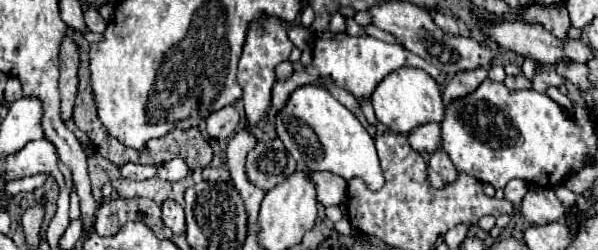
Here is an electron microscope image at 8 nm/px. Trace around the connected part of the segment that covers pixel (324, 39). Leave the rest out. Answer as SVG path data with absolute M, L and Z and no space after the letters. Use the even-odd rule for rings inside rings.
M324 31L320 35L316 35L314 39L314 49L312 49L312 63L304 67L304 71L296 71L292 73L288 79L284 81L276 81L274 83L274 95L272 95L272 105L268 109L268 119L272 121L276 117L276 113L280 109L284 109L284 101L288 101L288 97L292 95L292 89L298 89L300 85L322 85L322 77L330 77L338 87L350 91L358 105L362 107L364 101L370 101L376 85L392 71L400 69L400 67L418 67L428 71L440 85L444 83L446 75L436 69L434 65L430 65L428 61L424 61L422 57L416 57L414 53L410 53L408 49L404 49L402 45L390 45L384 43L380 39L374 37L352 37L348 33L332 33L332 31Z

